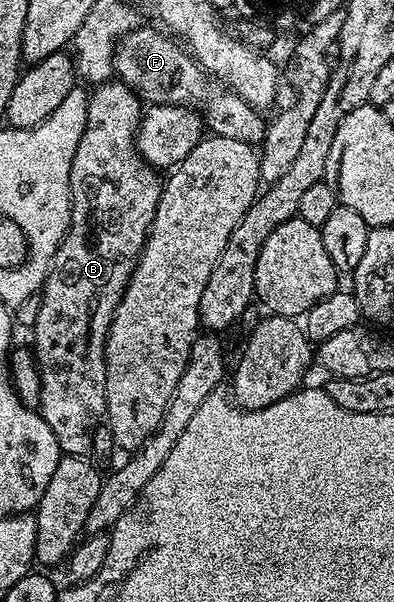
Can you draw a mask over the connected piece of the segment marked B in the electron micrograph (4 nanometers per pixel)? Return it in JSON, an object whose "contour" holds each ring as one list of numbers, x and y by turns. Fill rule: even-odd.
{"contour":[[113,78,107,84,101,84,91,89,88,97,88,113,86,114,86,130,82,130,82,138,78,142,78,150,74,152,74,162,70,166,70,194,72,195,72,224,64,241,58,246,58,250,52,259,52,265,48,271,48,277,44,280,44,287,41,291,42,304,39,307,37,321,30,329,32,340,36,343,34,355,36,364,40,367,40,402,38,411,40,417,54,430,54,438,58,438,58,446,65,456,88,456,92,450,92,435,98,426,96,420,96,404,90,397,98,392,98,378,106,374,106,362,104,361,104,347,108,331,112,325,114,314,118,310,118,302,134,274,136,264,140,261,140,255,144,249,144,243,148,237,148,231,154,220,154,214,158,210,160,201,160,190,162,187,162,176,157,169,140,157,140,151,136,148,136,131,140,128,142,119,142,101,135,92,121,84,119,79]]}

